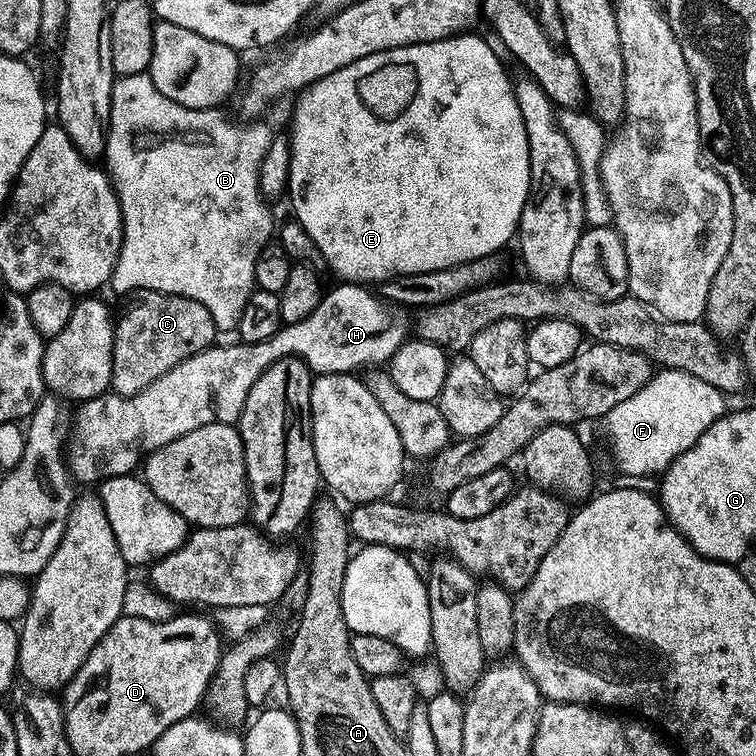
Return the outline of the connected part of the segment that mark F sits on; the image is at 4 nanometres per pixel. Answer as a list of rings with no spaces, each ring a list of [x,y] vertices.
[[[660,368],[642,390],[630,394],[630,398],[618,402],[618,406],[608,412],[608,444],[612,447],[612,460],[617,470],[628,476],[655,477],[663,473],[677,457],[690,450],[706,430],[710,430],[712,423],[725,415],[724,400],[725,393],[710,386],[710,382],[702,382],[702,378],[694,378],[689,372],[677,368]]]

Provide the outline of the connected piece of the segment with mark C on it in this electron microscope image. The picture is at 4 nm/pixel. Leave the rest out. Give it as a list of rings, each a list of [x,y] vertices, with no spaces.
[[[140,290],[127,297],[124,309],[114,320],[111,391],[118,396],[138,394],[150,382],[162,378],[178,362],[213,347],[216,323],[202,302],[171,296],[165,292]]]

